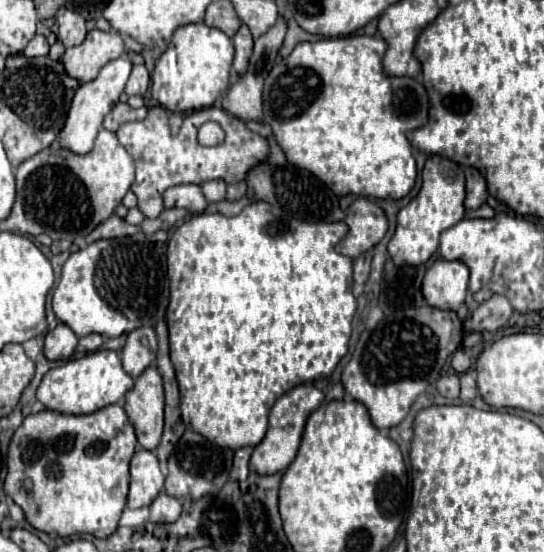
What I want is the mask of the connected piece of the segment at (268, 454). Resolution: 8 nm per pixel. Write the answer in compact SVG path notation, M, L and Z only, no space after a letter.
M310 383L306 385L298 385L292 391L284 393L272 407L270 411L270 425L266 431L266 437L254 447L252 457L250 457L250 469L256 471L258 475L274 475L278 471L284 471L296 457L300 439L302 439L302 431L306 425L308 415L318 409L318 405L324 401L322 391L318 391L316 387L312 387Z

